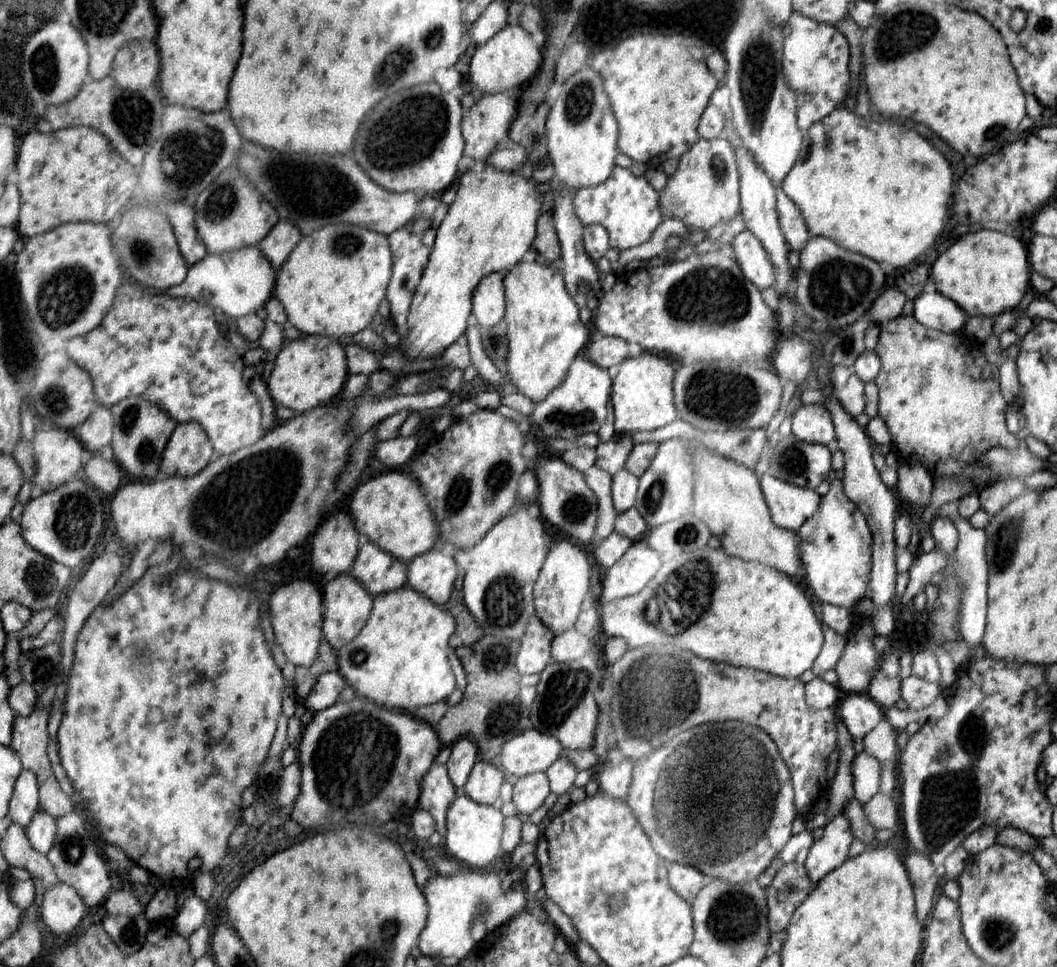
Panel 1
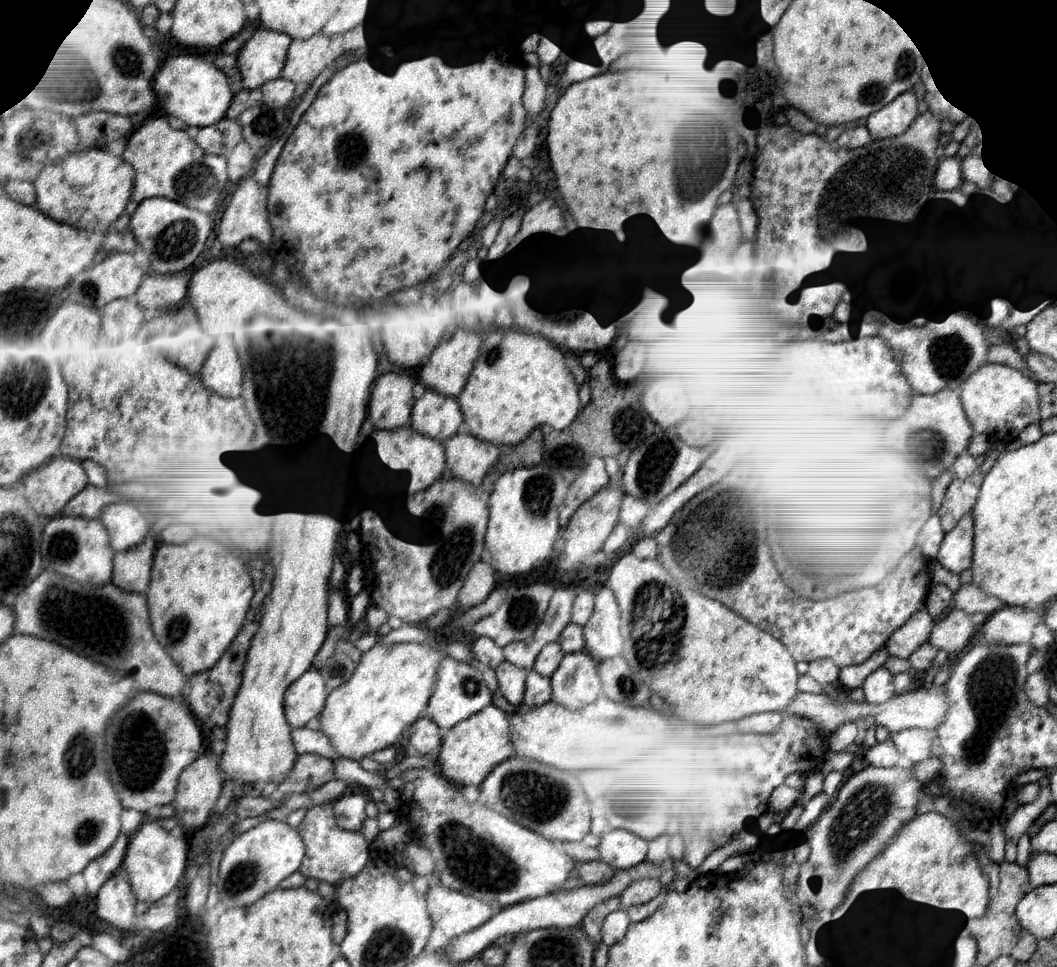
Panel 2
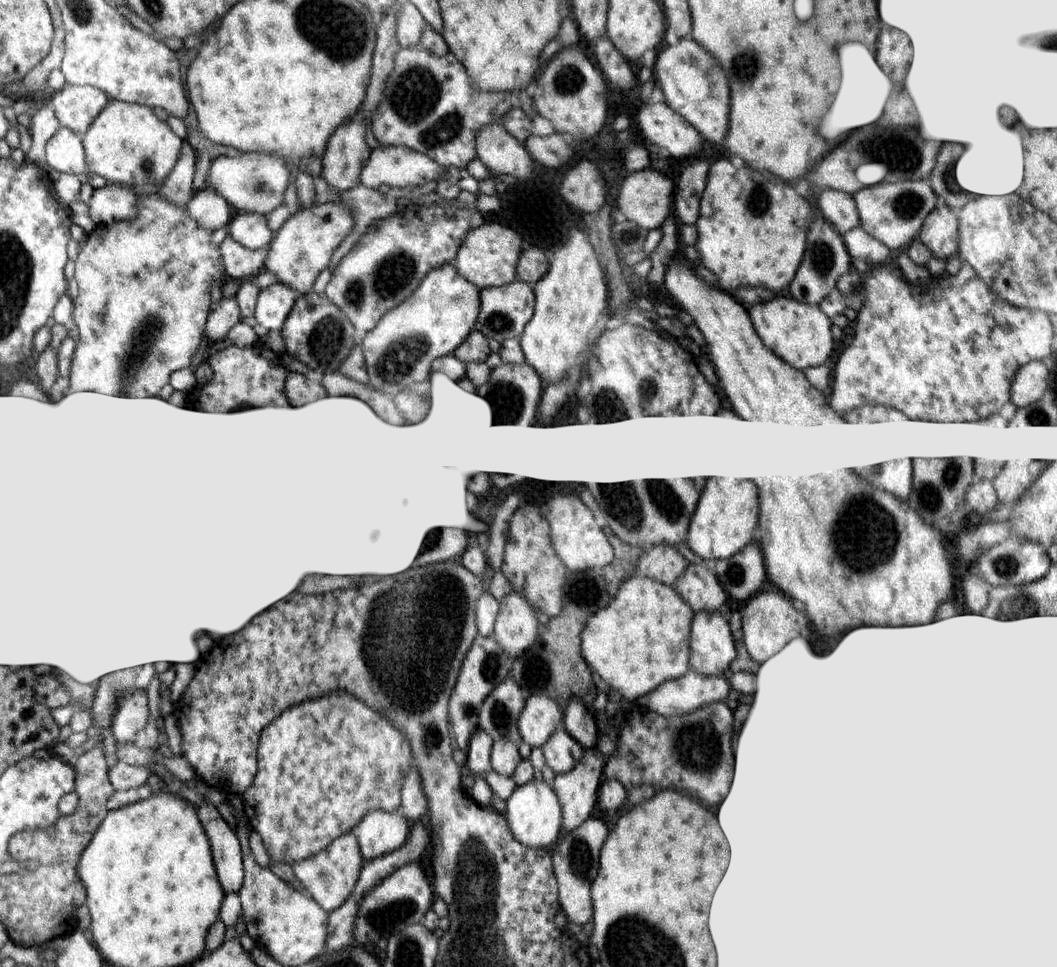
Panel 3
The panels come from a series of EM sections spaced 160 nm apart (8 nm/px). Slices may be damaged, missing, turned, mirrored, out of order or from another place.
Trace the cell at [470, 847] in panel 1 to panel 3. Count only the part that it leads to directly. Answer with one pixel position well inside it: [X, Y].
[535, 813]

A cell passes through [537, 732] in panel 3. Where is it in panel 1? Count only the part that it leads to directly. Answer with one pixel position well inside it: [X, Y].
[531, 751]

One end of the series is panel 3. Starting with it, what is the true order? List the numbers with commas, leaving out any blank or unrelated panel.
3, 2, 1

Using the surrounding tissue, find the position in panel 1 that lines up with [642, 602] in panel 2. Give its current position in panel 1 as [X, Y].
[647, 605]

